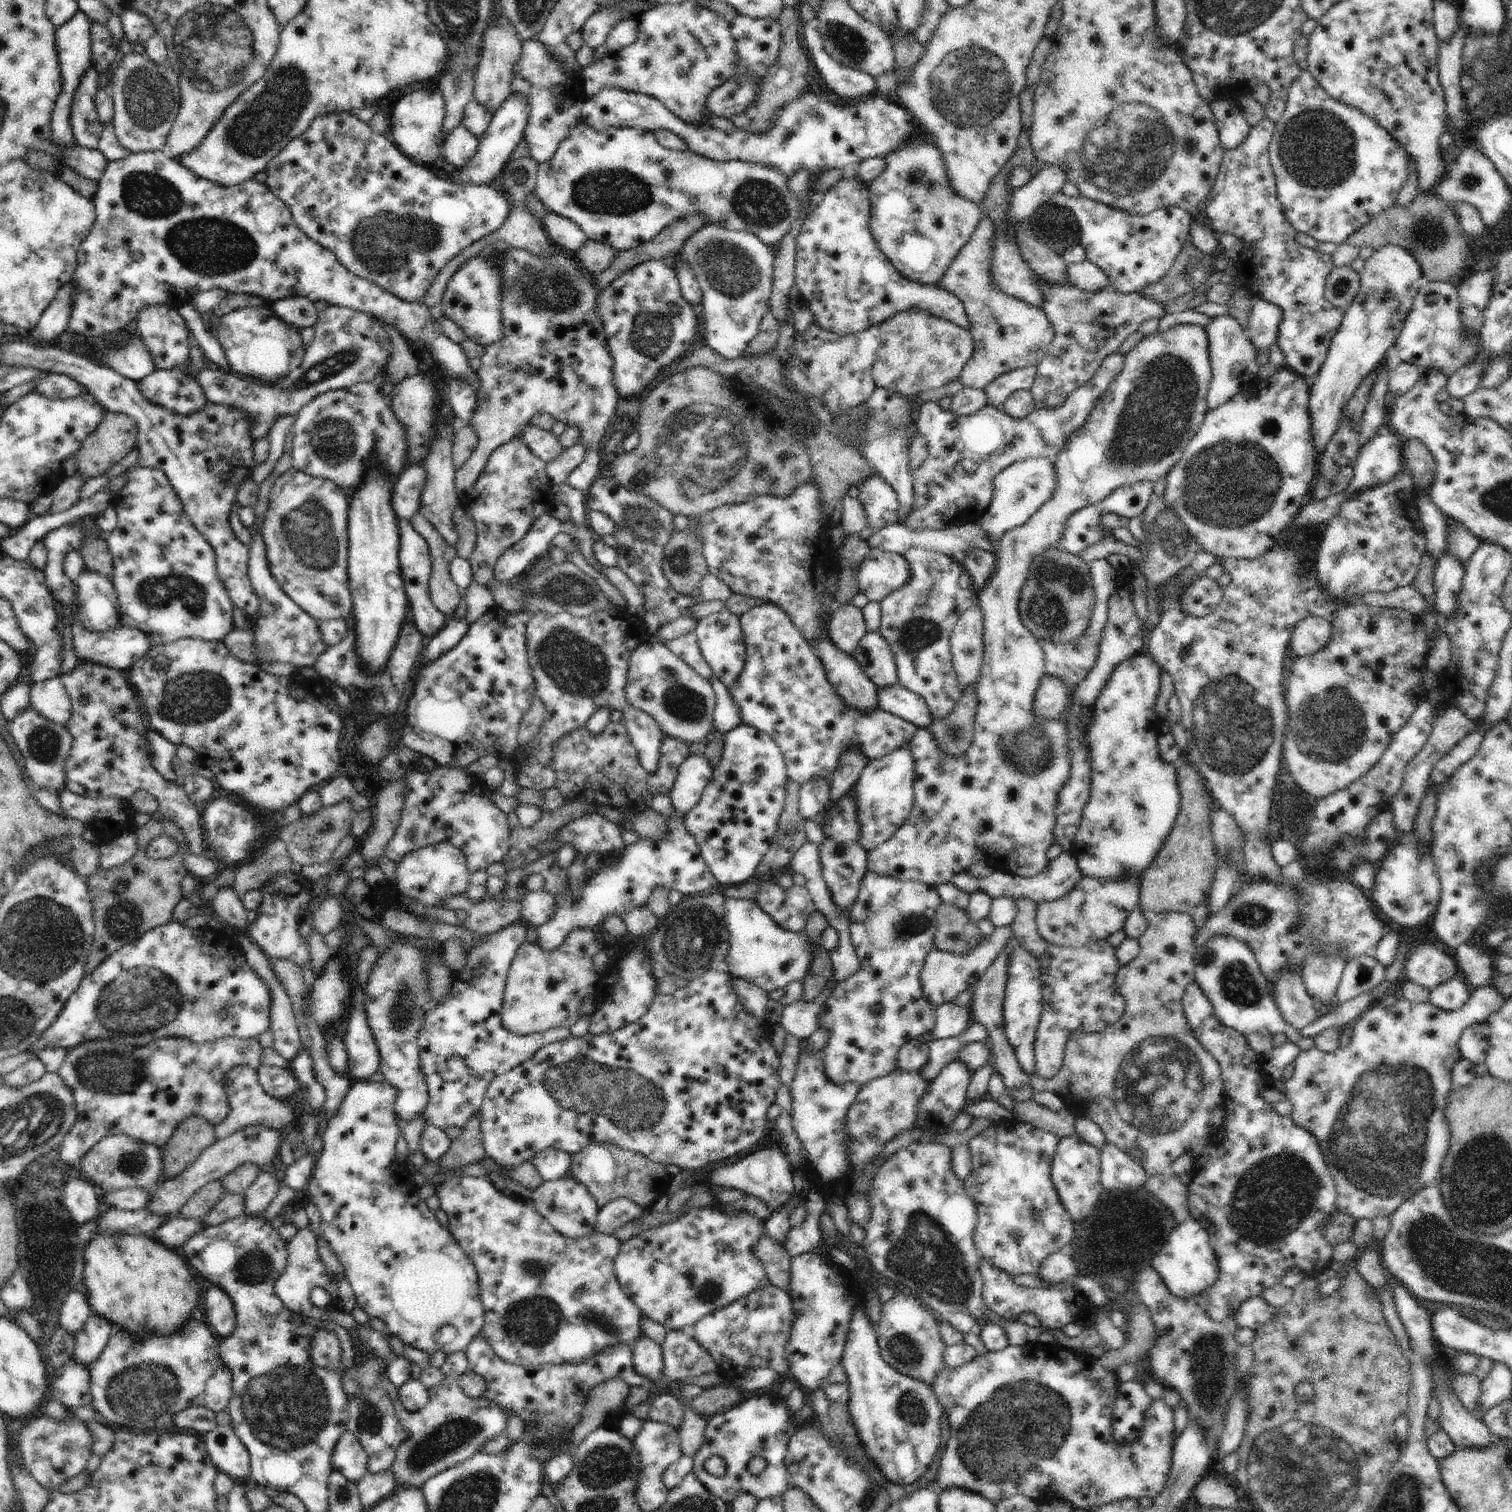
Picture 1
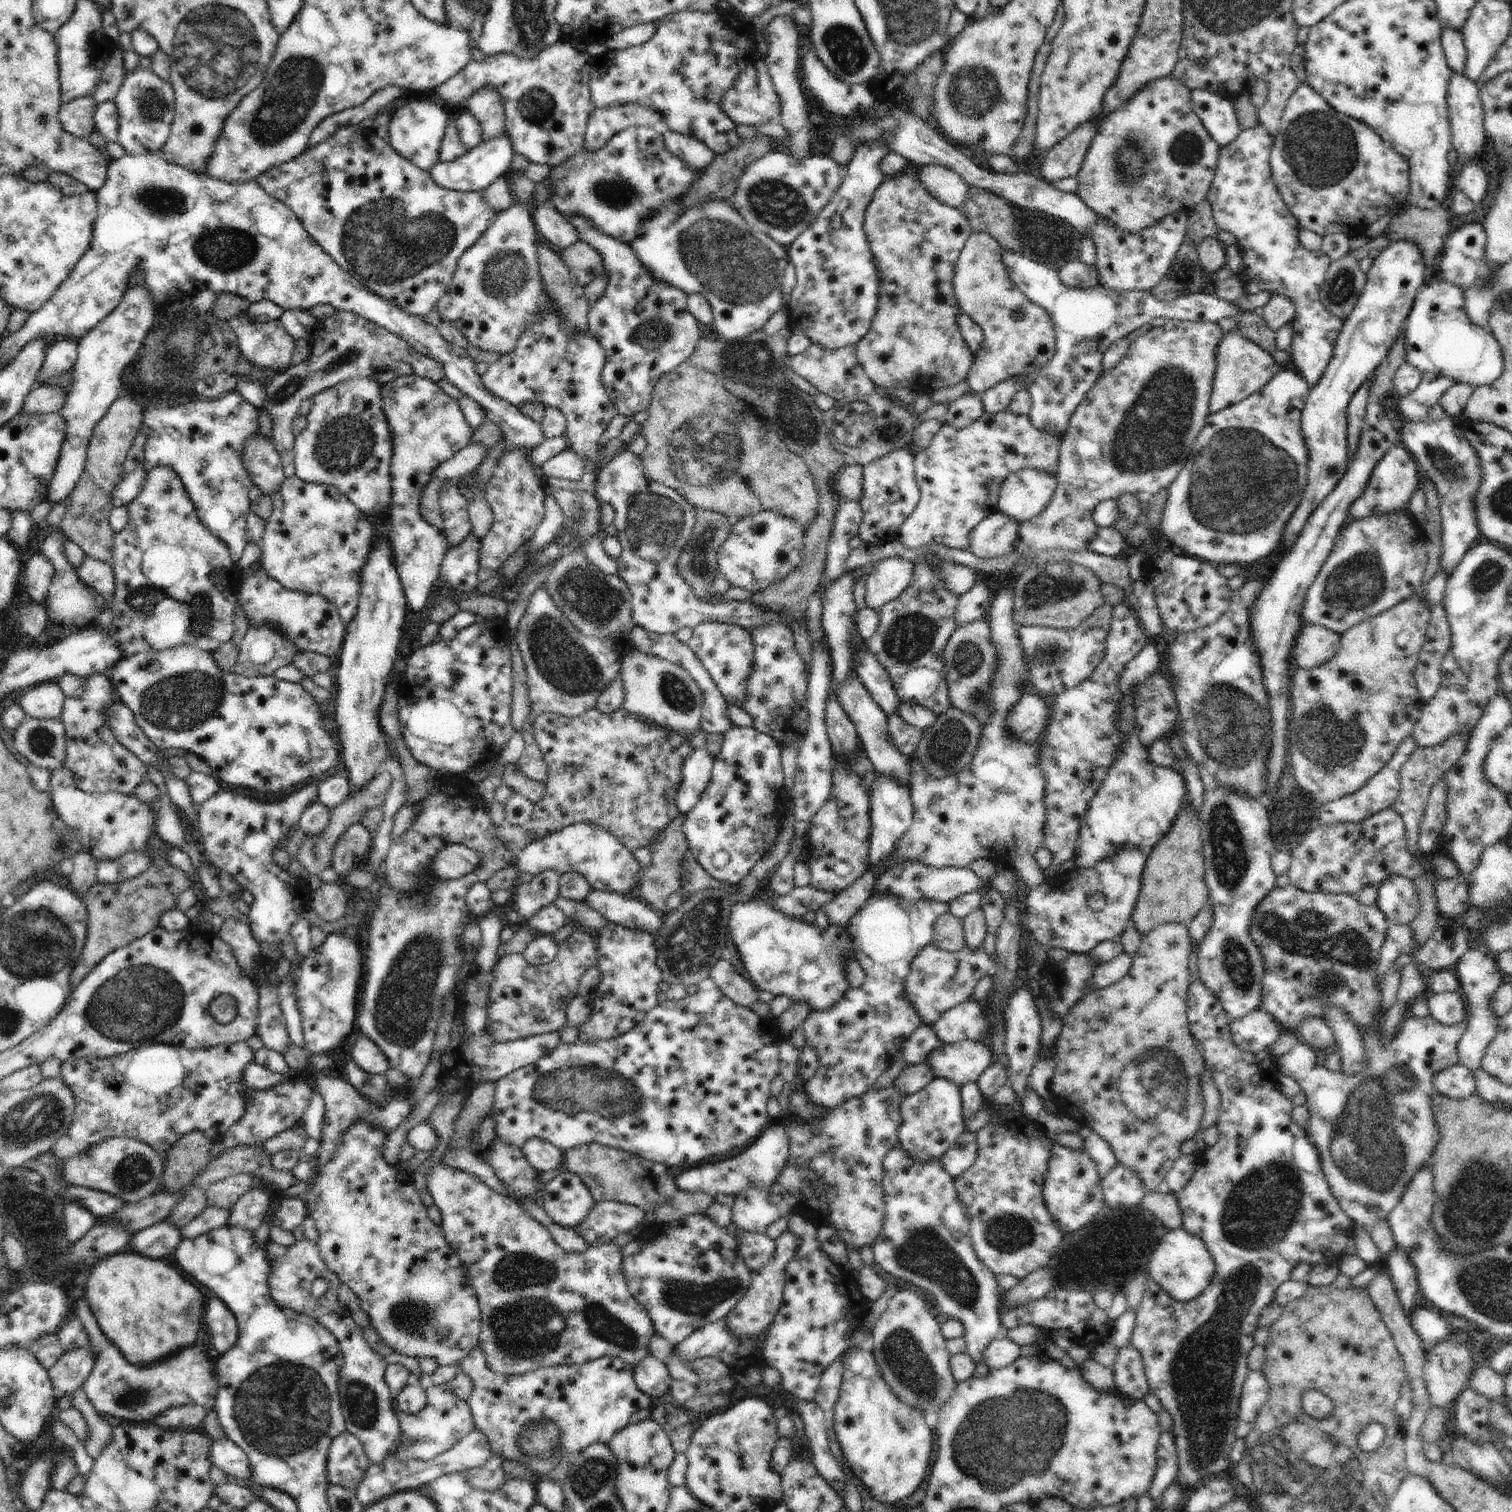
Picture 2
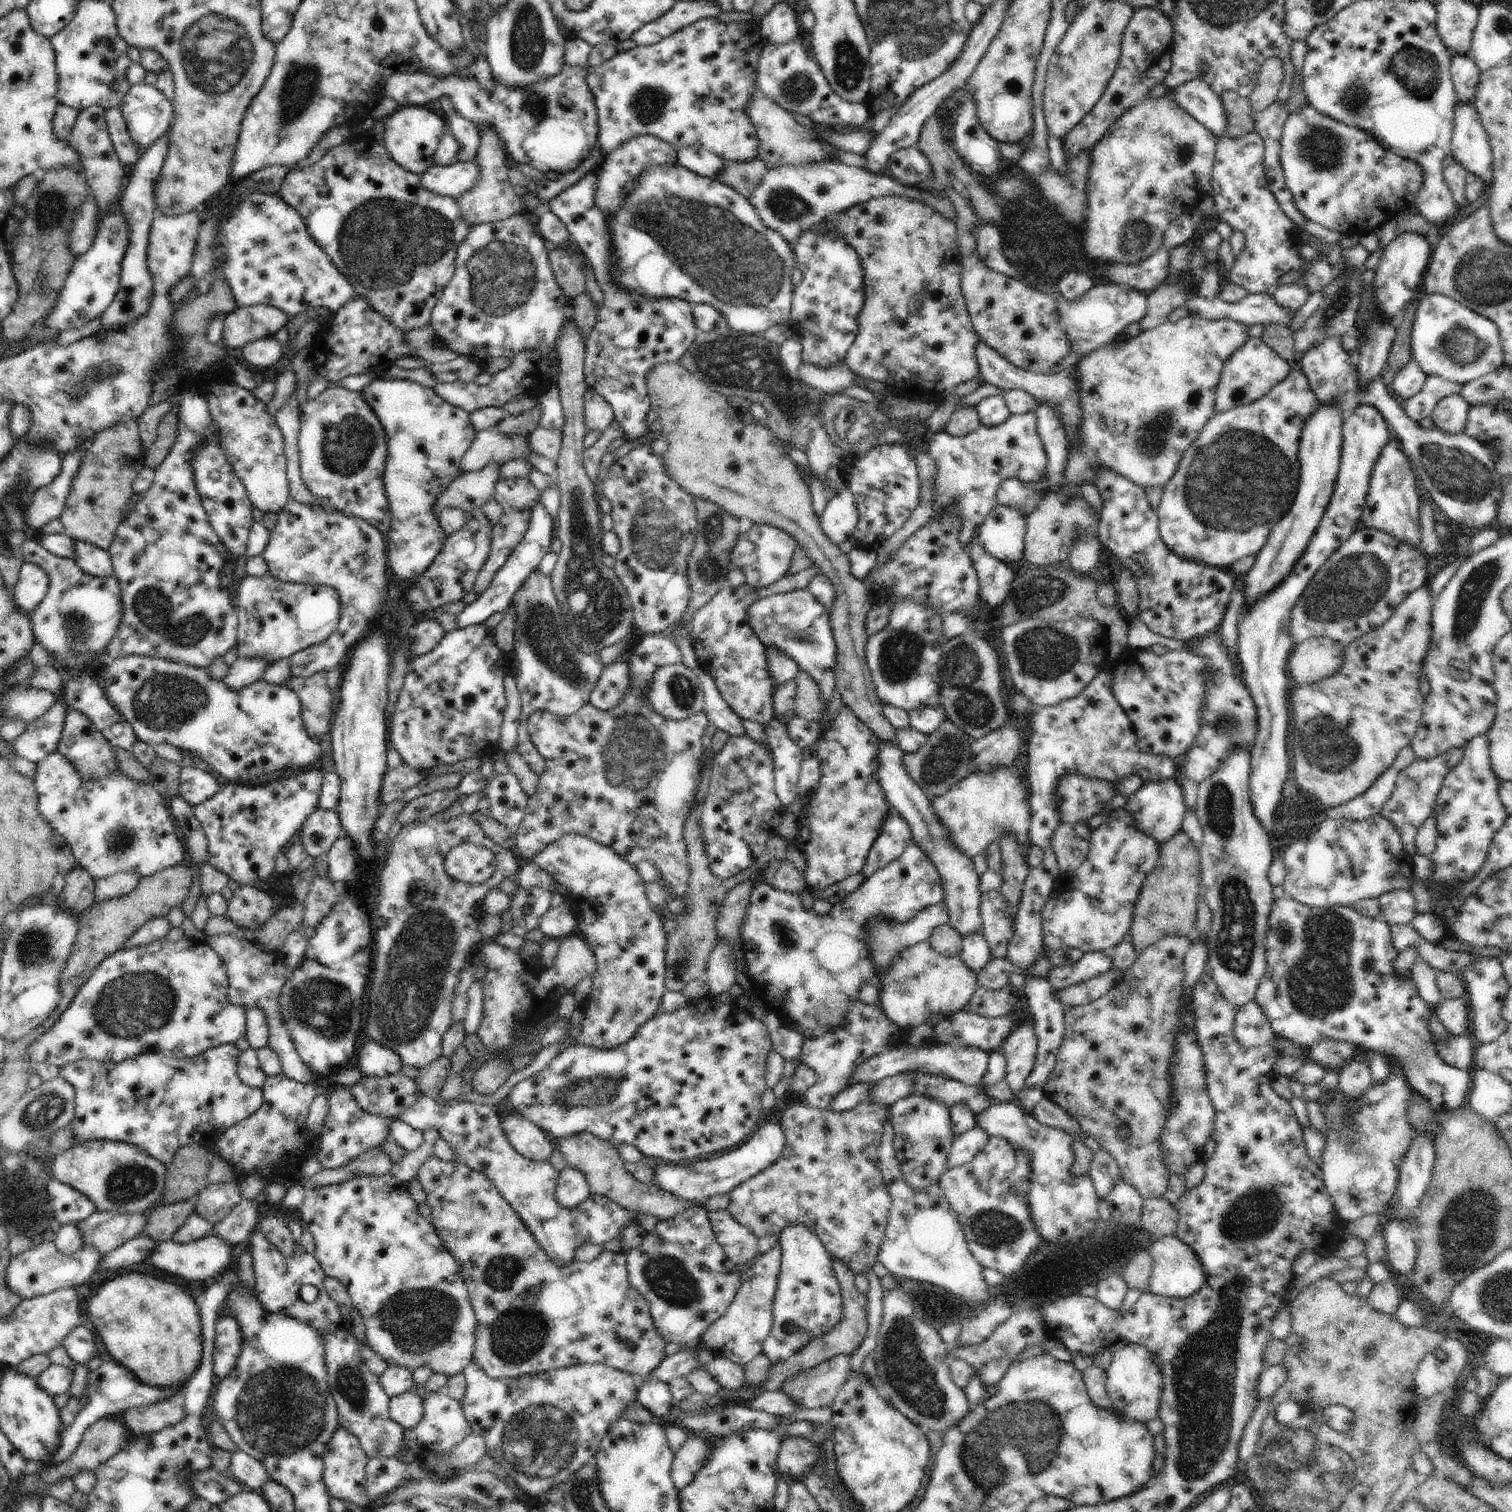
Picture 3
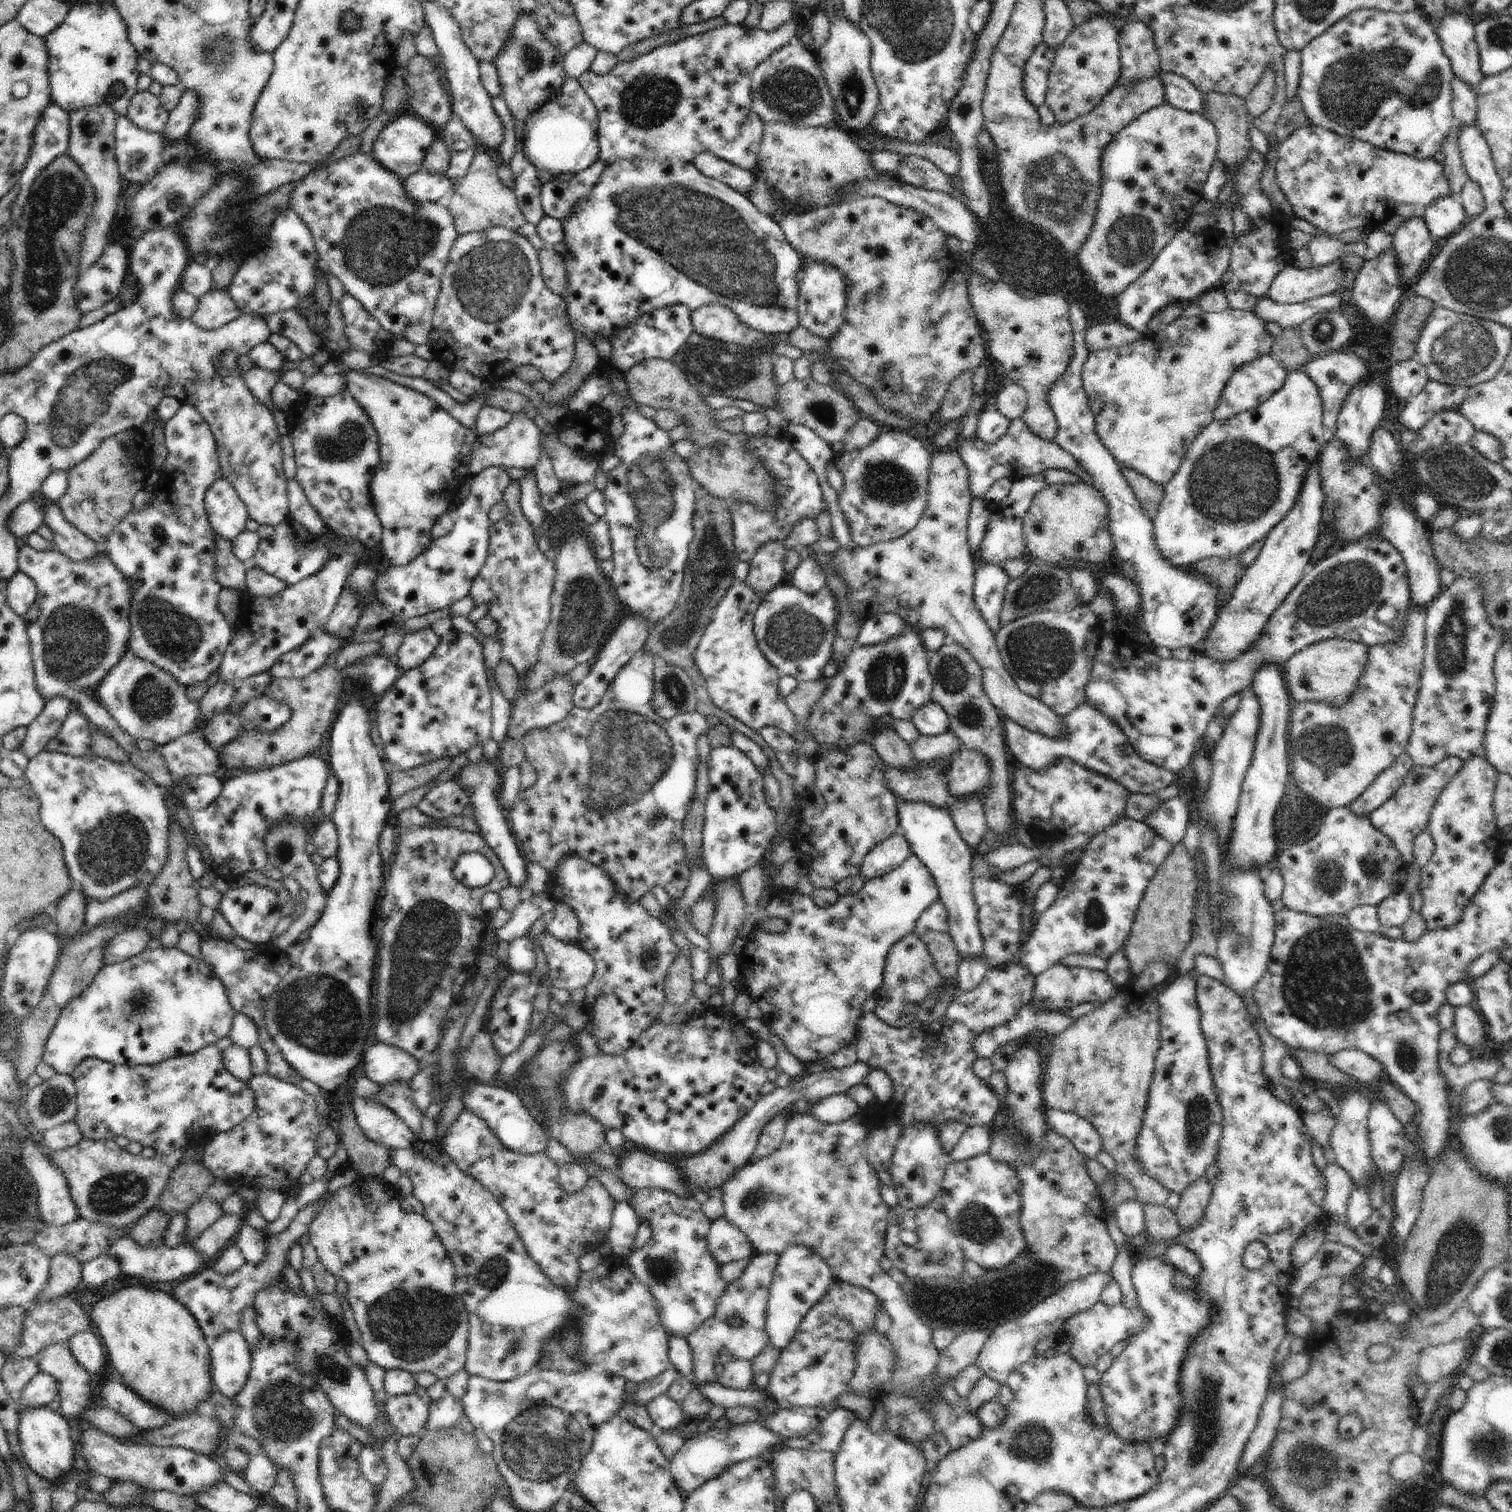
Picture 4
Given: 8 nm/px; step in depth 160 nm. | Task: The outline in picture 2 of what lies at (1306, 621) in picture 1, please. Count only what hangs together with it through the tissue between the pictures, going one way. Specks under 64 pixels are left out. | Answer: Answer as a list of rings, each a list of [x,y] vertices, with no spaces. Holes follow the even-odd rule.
[[[1304,624],[1296,637],[1291,656],[1300,669],[1310,670],[1322,666],[1338,654],[1341,636],[1318,625]]]

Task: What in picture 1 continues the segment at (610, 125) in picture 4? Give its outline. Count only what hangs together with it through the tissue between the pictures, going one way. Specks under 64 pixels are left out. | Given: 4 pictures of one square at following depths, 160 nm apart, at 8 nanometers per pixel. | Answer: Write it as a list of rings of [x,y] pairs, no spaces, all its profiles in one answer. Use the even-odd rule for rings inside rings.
[[[686,1],[676,4],[656,5],[638,16],[637,39],[613,54],[604,52],[601,60],[582,68],[584,96],[591,99],[603,88],[617,88],[642,93],[659,100],[674,116],[695,127],[709,127],[706,122],[712,115],[707,109],[709,94],[735,74],[739,56],[737,40],[733,38],[731,24],[706,6]]]

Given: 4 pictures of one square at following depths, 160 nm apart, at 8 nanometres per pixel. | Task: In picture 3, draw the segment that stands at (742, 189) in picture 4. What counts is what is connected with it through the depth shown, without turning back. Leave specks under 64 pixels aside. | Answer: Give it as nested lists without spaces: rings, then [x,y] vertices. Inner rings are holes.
[[[702,145],[680,148],[677,162],[688,170],[711,179],[716,179],[725,169],[723,158]]]

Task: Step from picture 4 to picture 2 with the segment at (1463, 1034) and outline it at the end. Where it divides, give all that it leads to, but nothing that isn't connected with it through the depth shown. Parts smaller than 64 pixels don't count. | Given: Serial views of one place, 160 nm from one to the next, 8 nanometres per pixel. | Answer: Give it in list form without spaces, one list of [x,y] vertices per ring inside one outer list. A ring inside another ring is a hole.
[[[1462,992],[1428,994],[1430,1015],[1443,1025],[1457,1025],[1465,1020],[1467,1003]]]

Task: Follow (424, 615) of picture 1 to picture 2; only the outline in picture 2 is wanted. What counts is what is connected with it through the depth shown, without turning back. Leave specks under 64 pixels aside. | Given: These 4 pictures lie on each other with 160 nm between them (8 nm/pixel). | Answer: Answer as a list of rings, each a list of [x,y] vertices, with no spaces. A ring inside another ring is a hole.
[[[416,373],[381,385],[381,407],[393,436],[390,465],[391,505],[387,518],[389,546],[395,560],[407,606],[419,611],[435,589],[449,542],[442,530],[430,524],[420,512],[423,490],[436,468],[471,443],[474,429],[467,423],[458,400],[448,396],[437,383]]]

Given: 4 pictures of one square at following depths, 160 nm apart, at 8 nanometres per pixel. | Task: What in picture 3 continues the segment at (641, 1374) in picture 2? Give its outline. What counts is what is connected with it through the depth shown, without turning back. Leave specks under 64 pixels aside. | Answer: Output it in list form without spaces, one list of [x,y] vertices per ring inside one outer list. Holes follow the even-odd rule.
[[[651,1376],[638,1385],[637,1399],[655,1416],[656,1420],[668,1416],[673,1405],[677,1404],[669,1391],[669,1385],[658,1382]]]

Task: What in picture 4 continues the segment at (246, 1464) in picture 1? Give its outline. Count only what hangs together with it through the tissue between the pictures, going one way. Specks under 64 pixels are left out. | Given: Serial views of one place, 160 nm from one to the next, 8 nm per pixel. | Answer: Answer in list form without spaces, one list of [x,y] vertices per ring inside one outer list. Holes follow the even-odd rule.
[[[260,1453],[253,1455],[242,1477],[260,1496],[272,1490],[279,1469],[270,1457]]]

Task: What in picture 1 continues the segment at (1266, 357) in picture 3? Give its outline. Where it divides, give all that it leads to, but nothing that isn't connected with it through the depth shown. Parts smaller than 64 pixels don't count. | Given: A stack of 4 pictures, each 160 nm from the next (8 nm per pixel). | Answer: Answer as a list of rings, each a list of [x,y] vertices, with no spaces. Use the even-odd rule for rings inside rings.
[[[1231,314],[1214,317],[1205,329],[1209,340],[1212,371],[1212,380],[1207,392],[1207,409],[1214,410],[1226,404],[1233,396],[1236,396],[1236,393],[1242,392],[1258,381],[1261,366],[1257,361],[1255,346],[1251,343],[1246,330]]]

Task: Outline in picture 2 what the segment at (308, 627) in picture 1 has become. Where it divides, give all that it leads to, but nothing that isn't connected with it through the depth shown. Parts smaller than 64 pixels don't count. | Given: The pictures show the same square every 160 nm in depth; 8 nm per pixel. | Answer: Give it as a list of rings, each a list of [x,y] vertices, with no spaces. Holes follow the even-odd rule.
[[[263,625],[260,629],[250,627],[240,643],[234,670],[230,668],[230,672],[249,677],[272,675],[278,667],[289,665],[296,651],[295,643],[286,638],[279,628],[274,629],[269,625]]]

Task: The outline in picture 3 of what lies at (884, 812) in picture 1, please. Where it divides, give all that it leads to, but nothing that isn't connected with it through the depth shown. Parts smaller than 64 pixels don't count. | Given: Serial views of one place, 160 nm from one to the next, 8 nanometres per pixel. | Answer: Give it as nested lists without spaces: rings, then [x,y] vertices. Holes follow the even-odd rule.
[[[890,811],[883,824],[880,836],[873,842],[867,854],[862,874],[867,879],[877,870],[895,861],[912,843],[908,823],[895,811]]]

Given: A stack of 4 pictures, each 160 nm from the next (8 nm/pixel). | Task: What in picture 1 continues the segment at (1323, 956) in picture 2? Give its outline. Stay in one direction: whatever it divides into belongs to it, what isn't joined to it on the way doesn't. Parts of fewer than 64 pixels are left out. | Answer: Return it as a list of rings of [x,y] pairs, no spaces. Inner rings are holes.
[[[1310,880],[1256,882],[1238,886],[1228,904],[1218,914],[1208,915],[1204,927],[1196,930],[1195,948],[1216,935],[1243,940],[1254,951],[1259,967],[1272,988],[1286,968],[1301,974],[1307,955],[1341,956],[1346,964],[1360,955],[1372,955],[1386,929],[1372,910],[1368,896],[1350,880]]]

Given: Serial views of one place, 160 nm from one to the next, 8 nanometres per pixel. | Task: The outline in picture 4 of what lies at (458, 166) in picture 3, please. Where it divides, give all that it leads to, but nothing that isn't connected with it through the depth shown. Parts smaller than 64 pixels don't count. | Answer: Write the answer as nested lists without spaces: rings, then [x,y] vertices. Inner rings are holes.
[[[420,169],[418,172],[412,173],[403,180],[404,190],[418,203],[428,201],[442,200],[446,193],[454,191],[454,181],[449,179],[445,174],[430,174]]]

